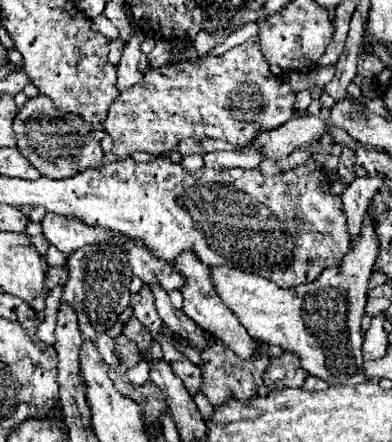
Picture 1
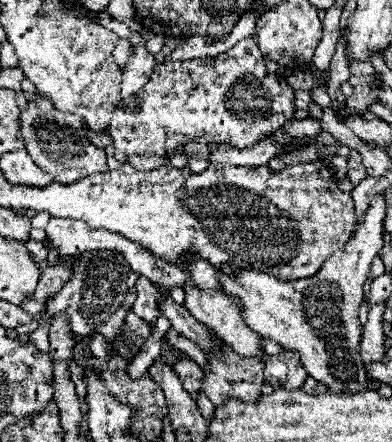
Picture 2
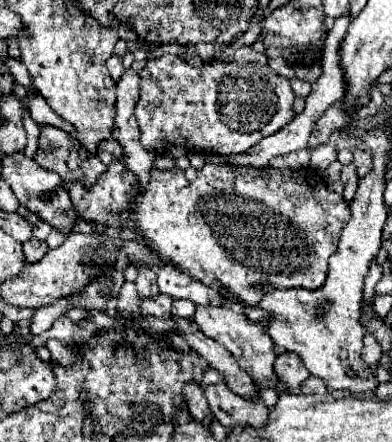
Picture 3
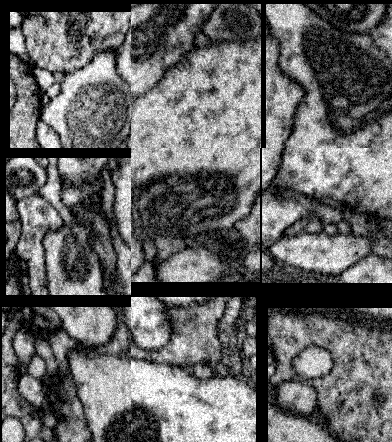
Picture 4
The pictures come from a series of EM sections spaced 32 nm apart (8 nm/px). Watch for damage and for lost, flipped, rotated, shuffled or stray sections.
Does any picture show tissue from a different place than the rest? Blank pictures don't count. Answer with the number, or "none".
4

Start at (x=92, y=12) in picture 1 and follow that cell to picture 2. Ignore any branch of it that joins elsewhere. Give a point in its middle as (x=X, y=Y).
(x=95, y=1)

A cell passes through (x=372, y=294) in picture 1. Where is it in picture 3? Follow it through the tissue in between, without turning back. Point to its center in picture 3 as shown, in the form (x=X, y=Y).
(x=386, y=286)

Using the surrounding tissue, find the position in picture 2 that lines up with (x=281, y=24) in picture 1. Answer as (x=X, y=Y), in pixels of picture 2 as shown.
(x=276, y=21)

